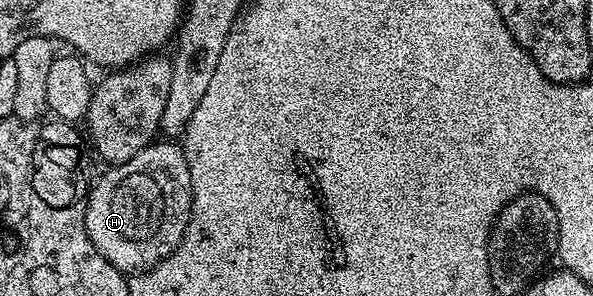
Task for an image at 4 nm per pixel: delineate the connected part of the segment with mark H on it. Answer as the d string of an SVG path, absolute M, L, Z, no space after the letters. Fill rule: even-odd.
M155 142L149 144L147 148L144 150L140 150L140 154L136 154L132 158L128 158L128 162L124 162L123 164L119 164L117 166L110 166L105 169L106 173L103 174L102 177L99 178L98 181L93 181L92 187L89 189L87 198L86 198L86 229L88 230L88 238L92 238L92 242L96 246L96 250L100 255L102 255L105 260L108 262L112 262L112 266L116 266L116 270L120 270L124 274L137 274L140 272L145 272L151 268L155 268L158 263L161 262L164 258L168 258L171 256L176 250L176 246L178 243L184 238L184 230L188 226L188 222L190 221L190 215L192 214L192 198L194 195L192 194L192 178L190 177L190 171L188 170L188 158L186 157L186 149L183 147L181 143L178 142L162 142L166 144L161 144L161 142Z

